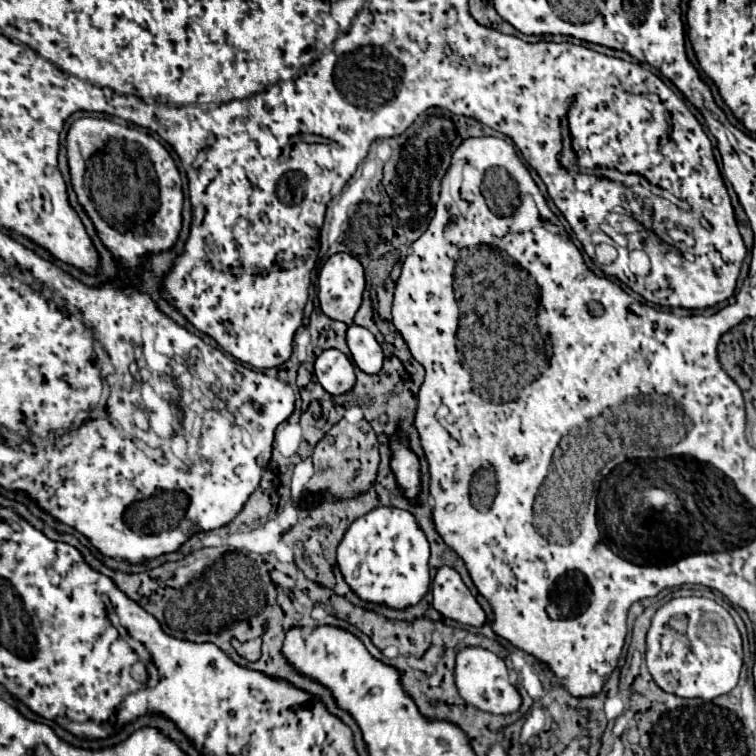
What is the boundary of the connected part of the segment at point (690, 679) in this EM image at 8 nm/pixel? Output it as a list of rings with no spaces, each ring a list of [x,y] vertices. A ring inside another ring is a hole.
[[[691,596],[691,598],[673,598],[661,610],[655,612],[651,630],[647,634],[647,666],[653,676],[653,680],[665,690],[681,698],[703,698],[703,700],[713,700],[721,694],[727,694],[735,688],[739,680],[743,664],[743,646],[741,646],[741,636],[739,630],[731,618],[731,614],[717,604],[711,598],[701,598],[701,596]],[[675,616],[685,616],[687,618],[687,632],[681,634],[675,628],[671,628],[671,618]]]

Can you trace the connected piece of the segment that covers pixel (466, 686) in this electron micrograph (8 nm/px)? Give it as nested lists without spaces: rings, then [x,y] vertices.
[[[465,648],[457,654],[457,658],[455,658],[455,682],[461,698],[473,700],[473,706],[483,710],[483,712],[506,715],[517,712],[521,706],[521,694],[509,682],[509,670],[507,670],[505,662],[497,654],[493,654],[485,648]]]

